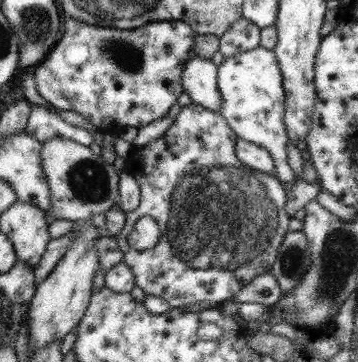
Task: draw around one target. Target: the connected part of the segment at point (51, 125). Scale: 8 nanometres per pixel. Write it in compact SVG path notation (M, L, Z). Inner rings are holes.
M30 104L24 132L38 143L42 144L55 137L63 137L88 147L93 142L90 132L82 127L70 125L46 107Z

